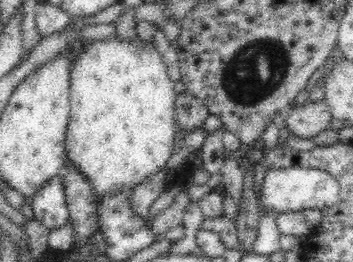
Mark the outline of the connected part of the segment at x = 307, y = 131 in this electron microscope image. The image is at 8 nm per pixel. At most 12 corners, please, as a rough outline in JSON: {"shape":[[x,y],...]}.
{"shape":[[322,101],[294,105],[285,128],[313,138],[333,120]]}

